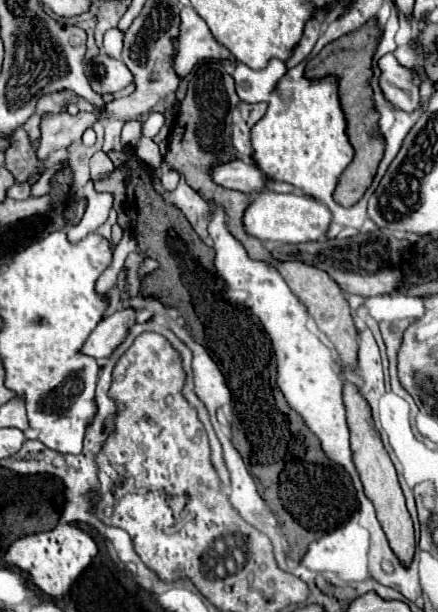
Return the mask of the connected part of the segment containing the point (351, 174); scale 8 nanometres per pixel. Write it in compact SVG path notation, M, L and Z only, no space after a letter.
M371 18L361 28L327 44L313 60L307 62L307 70L305 70L309 78L323 78L327 74L339 76L341 104L343 104L343 110L345 110L345 116L349 122L349 126L347 126L349 140L355 148L355 158L347 166L347 170L341 174L337 190L335 190L335 200L341 206L353 206L361 200L365 190L371 186L377 166L385 154L385 142L379 134L379 112L373 104L373 88L371 88L371 76L373 76L371 60L375 56L379 38L381 38L381 30L377 26L377 18Z

